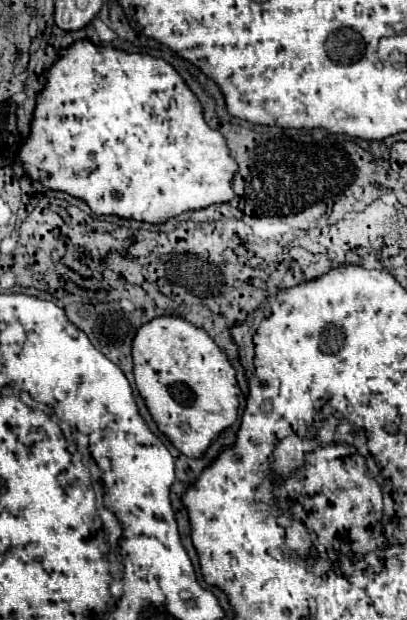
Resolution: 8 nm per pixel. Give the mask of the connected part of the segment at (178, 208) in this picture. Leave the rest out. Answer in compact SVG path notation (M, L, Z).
M78 39L70 47L60 49L58 59L44 71L44 87L36 95L36 107L30 123L30 135L26 143L20 147L18 161L24 167L24 173L32 181L40 181L44 187L52 191L64 191L80 201L84 201L94 215L116 215L120 219L136 219L150 225L162 225L170 217L180 217L182 213L206 209L210 205L228 203L234 199L232 179L238 173L238 163L228 153L228 145L224 135L218 129L212 129L204 119L204 109L198 97L188 89L180 73L166 63L164 59L142 55L142 53L126 53L118 47L106 47L106 45L94 45L90 39Z

